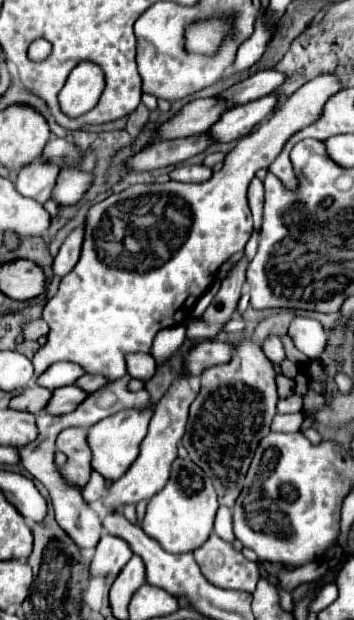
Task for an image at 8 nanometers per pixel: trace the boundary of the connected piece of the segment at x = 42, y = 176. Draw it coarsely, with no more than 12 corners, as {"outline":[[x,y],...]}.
{"outline":[[37,158],[23,166],[17,190],[37,202],[51,198],[57,162]]}

